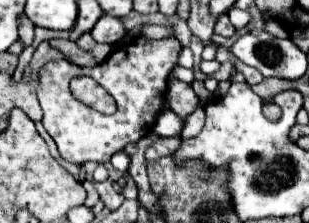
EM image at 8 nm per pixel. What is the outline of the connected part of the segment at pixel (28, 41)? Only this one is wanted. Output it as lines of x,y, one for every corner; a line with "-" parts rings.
23,16
23,22
21,22
21,30
19,30
19,40
23,42
23,46
31,46
33,44
33,38
35,38
35,26
31,22
27,22
27,18

